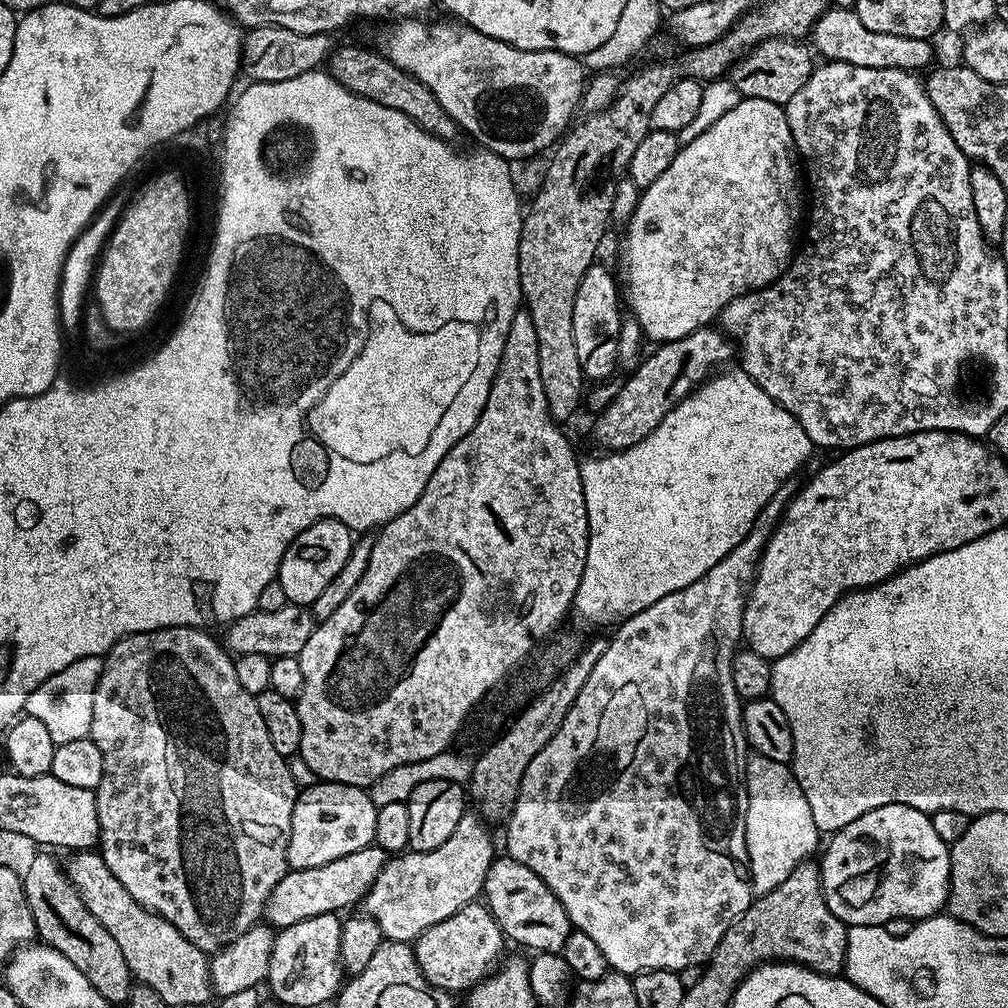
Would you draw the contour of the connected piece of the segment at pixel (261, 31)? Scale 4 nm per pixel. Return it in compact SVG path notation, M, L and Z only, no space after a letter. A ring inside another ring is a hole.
M278 26L247 29L240 45L240 62L243 75L252 82L286 82L298 74L317 71L334 51L333 37L326 32L298 34Z

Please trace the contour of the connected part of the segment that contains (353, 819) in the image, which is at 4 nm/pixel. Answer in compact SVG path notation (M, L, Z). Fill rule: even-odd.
M317 782L303 789L296 797L290 822L289 869L326 866L326 862L334 862L334 858L346 858L346 854L354 854L354 850L369 847L374 841L376 809L363 788Z

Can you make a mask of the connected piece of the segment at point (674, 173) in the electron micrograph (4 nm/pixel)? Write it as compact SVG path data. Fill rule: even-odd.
M749 96L743 97L739 102L738 106L734 106L734 110L726 110L726 114L722 114L722 118L718 118L718 122L714 122L714 126L710 126L710 130L705 130L704 133L698 134L698 138L694 138L694 142L683 145L680 149L680 153L674 158L674 162L670 162L668 169L662 174L662 178L658 178L658 182L654 182L654 186L643 189L640 194L640 201L637 204L637 209L634 210L633 216L628 220L626 227L623 229L624 232L624 280L622 276L622 284L626 289L626 304L632 307L631 315L640 324L640 328L643 335L652 342L663 342L666 340L677 340L682 338L686 334L692 332L697 332L699 328L707 327L711 325L717 317L719 317L720 312L732 301L735 297L741 296L743 293L752 292L754 289L764 288L768 284L773 284L782 273L784 273L785 268L792 263L792 258L796 245L794 242L796 240L796 227L801 227L802 219L804 213L802 214L802 194L800 192L800 184L802 188L802 180L796 177L796 172L792 169L792 156L794 160L794 145L792 143L792 135L790 134L790 126L788 125L788 119L784 113L783 107L781 105L775 104L774 102L766 102L766 98L750 98Z

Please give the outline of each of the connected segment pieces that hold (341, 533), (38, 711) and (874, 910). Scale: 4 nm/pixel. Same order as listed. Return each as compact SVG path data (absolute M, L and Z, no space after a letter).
M319 520L314 522L286 550L286 554L280 563L280 575L278 577L282 590L286 590L286 598L289 604L303 604L310 606L326 590L326 586L342 570L346 558L350 558L350 550L354 543L354 533L342 522L337 520Z
M87 656L78 658L78 662L70 662L66 670L58 670L58 674L46 678L46 682L42 682L42 686L26 698L24 712L44 723L50 738L54 738L57 745L89 739L90 718L94 714L94 690L103 669L104 661L99 656Z
M905 804L878 806L878 810L870 810L862 814L862 818L854 818L850 826L842 826L831 833L827 840L823 845L824 857L818 860L822 894L826 898L826 906L830 906L832 913L844 925L883 926L890 922L890 918L906 918L915 922L935 916L945 907L950 845L938 838L929 813Z

